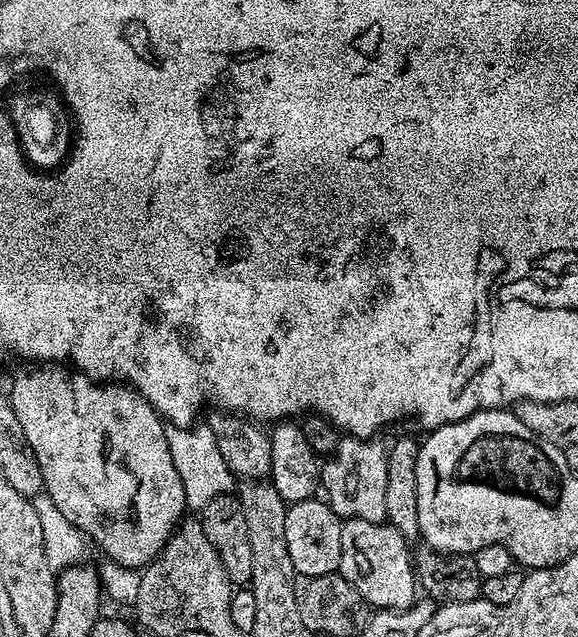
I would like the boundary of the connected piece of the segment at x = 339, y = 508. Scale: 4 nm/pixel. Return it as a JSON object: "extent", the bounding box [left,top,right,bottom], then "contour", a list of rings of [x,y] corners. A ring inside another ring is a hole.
{"extent":[321,435,387,522],"contour":[[[342,435],[337,449],[321,465],[323,496],[342,521],[363,518],[367,522],[382,522],[387,517],[387,462],[386,445],[377,438]]]}

